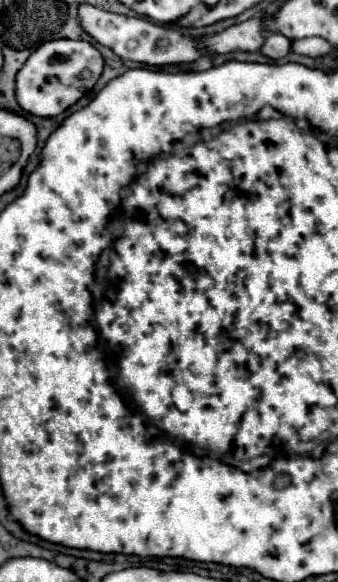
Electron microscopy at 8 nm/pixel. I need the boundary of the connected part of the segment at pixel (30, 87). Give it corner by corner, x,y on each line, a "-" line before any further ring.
46,41
40,45
16,73
16,101
18,105
38,117
56,117
82,99
98,81
104,59
88,41

